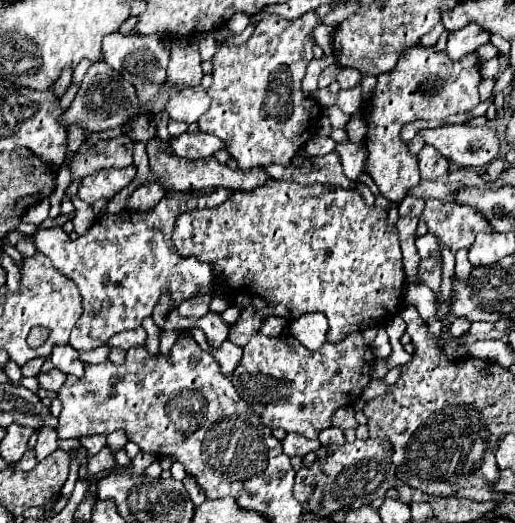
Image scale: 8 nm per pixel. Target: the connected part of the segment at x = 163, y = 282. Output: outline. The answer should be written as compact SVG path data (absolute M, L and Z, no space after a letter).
M220 187L206 197L186 197L182 191L166 191L166 197L150 211L124 211L98 221L85 235L71 241L59 226L40 228L34 235L36 251L52 257L54 269L76 283L82 295L82 315L76 321L70 345L78 351L90 351L104 345L112 335L140 327L166 289L176 309L182 301L198 297L214 283L214 265L198 257L182 257L172 241L174 223L180 211L198 207L212 209L228 199L230 191Z

